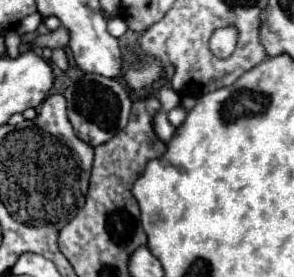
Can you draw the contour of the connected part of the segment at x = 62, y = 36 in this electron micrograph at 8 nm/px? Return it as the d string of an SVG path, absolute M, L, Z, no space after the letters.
M63 26L59 30L55 30L55 32L45 34L45 36L35 36L35 40L29 42L31 48L51 48L51 50L63 48L67 44L69 44L69 32Z

